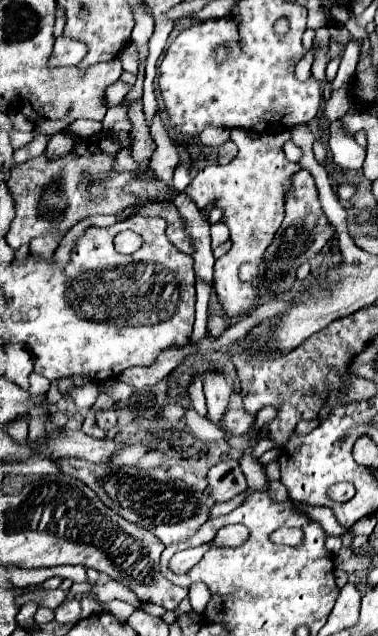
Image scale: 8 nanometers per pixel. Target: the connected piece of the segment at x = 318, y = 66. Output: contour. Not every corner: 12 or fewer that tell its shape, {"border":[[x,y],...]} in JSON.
{"border":[[327,48],[315,52],[313,78],[325,80]]}

